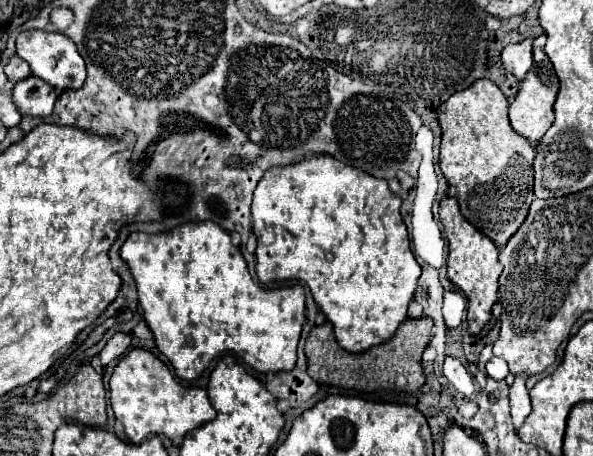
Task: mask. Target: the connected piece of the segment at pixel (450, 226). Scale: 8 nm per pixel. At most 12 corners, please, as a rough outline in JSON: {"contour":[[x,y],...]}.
{"contour":[[439,205],[449,243],[447,279],[467,295],[475,337],[499,301],[495,243],[459,213]]}

